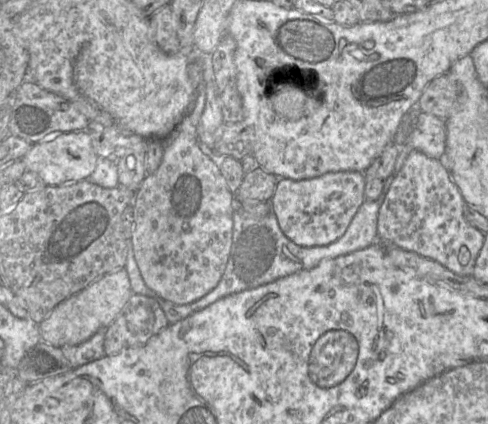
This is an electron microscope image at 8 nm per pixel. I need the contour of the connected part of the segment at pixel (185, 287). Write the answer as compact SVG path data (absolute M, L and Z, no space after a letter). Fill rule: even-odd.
M179 126L174 136L171 139L167 139L164 144L164 154L160 165L156 171L146 174L139 188L136 190L131 203L134 211L134 226L131 234L131 242L136 264L146 286L161 298L174 304L183 305L202 298L218 284L226 267L232 245L233 213L235 212L236 199L219 169L218 161L208 156L206 149L200 144L197 135L197 127Z

